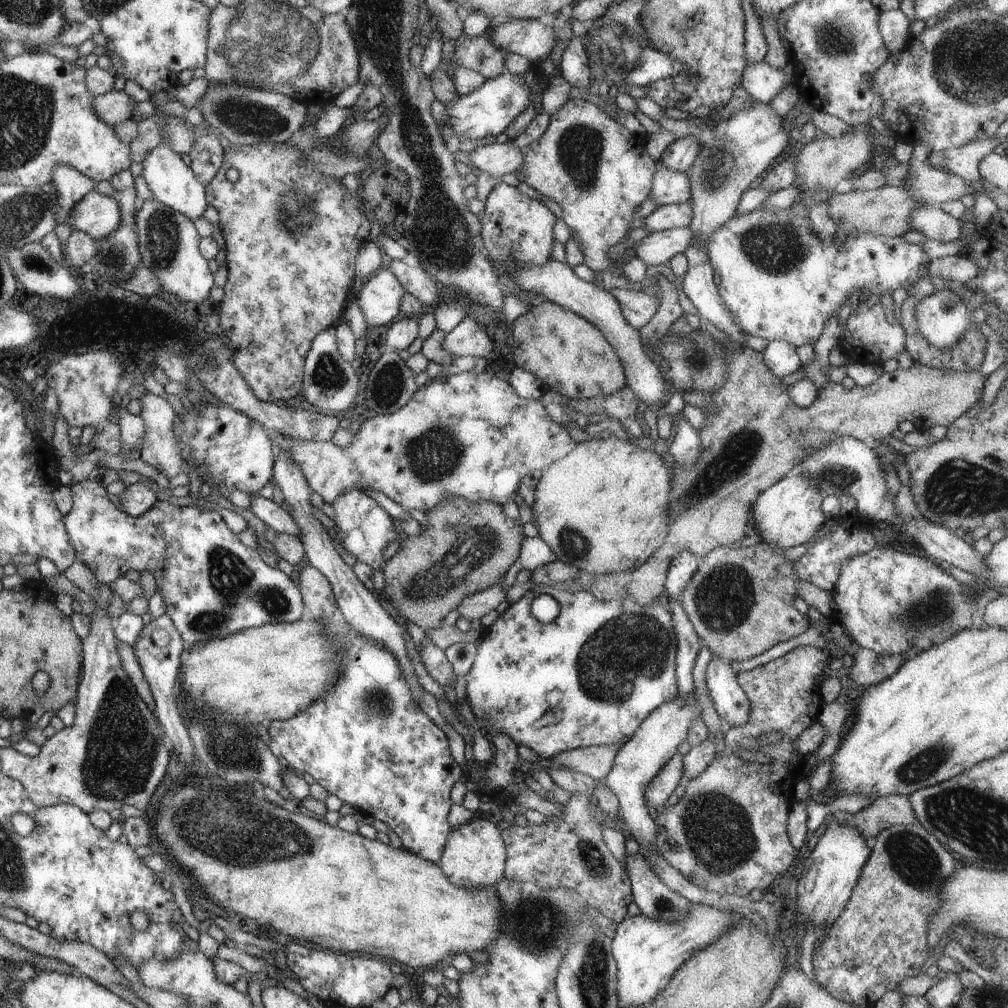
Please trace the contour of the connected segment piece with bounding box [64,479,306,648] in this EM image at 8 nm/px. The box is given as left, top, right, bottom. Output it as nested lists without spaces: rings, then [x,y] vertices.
[[[86,479],[72,484],[70,490],[73,507],[64,524],[75,548],[76,560],[87,565],[97,580],[107,585],[124,577],[128,571],[152,573],[156,591],[162,594],[166,604],[165,614],[178,629],[186,648],[206,639],[224,638],[266,623],[291,623],[302,618],[302,610],[306,608],[302,604],[302,593],[292,578],[264,564],[256,550],[236,538],[218,511],[201,509],[198,505],[178,507],[167,501],[158,501],[150,510],[133,517],[116,507],[110,500],[110,494],[98,482]]]

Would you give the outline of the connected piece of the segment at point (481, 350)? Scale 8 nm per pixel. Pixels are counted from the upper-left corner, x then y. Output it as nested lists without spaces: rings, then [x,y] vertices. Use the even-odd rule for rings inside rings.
[[[472,316],[464,317],[450,332],[445,333],[444,348],[456,356],[485,357],[492,352],[494,342],[484,325],[478,324]]]

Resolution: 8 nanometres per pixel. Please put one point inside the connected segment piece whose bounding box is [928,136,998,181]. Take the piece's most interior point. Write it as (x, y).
(964, 162)

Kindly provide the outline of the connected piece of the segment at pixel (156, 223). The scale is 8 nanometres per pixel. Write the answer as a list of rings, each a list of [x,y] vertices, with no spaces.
[[[156,197],[144,200],[137,214],[141,266],[149,268],[161,280],[163,290],[175,294],[180,300],[203,305],[208,292],[214,286],[214,276],[208,270],[208,262],[199,251],[200,234],[194,221],[159,201]]]

